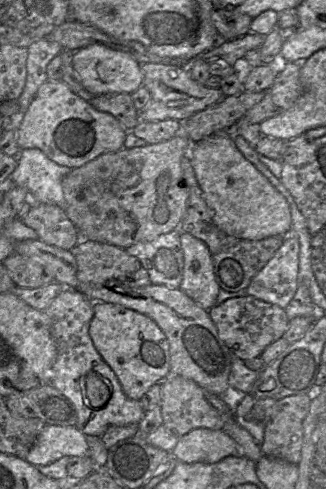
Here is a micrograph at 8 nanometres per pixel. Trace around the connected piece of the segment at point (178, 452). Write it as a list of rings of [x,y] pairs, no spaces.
[[[197,428],[179,437],[170,452],[178,462],[213,464],[228,456],[244,456],[239,445],[223,430]]]

